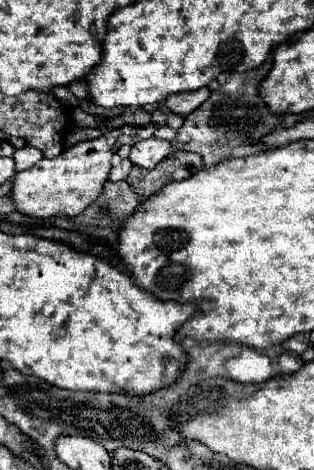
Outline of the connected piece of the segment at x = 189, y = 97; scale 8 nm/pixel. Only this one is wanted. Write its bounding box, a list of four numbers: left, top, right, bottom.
[166,88,210,116]

